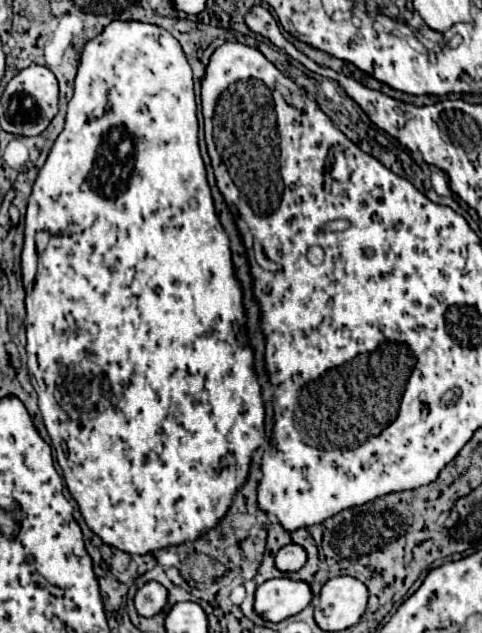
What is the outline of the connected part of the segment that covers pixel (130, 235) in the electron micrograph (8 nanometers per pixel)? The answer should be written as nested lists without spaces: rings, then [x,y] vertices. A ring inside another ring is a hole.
[[[112,22],[110,26],[106,26],[106,30],[92,38],[82,54],[80,54],[80,66],[78,66],[78,74],[76,74],[76,82],[74,82],[74,96],[68,100],[68,112],[66,112],[66,126],[60,132],[60,136],[56,138],[46,164],[42,166],[36,182],[34,182],[34,190],[32,196],[28,198],[28,212],[26,212],[26,226],[24,226],[24,248],[21,253],[21,276],[26,288],[26,316],[24,325],[26,329],[26,364],[30,376],[32,376],[32,384],[36,384],[36,394],[38,394],[38,402],[40,402],[40,412],[42,412],[42,420],[44,426],[52,438],[52,446],[56,450],[56,460],[62,468],[62,476],[64,482],[72,494],[72,498],[78,502],[80,514],[86,520],[88,528],[98,534],[106,544],[124,550],[128,554],[148,554],[166,546],[174,546],[174,544],[182,544],[182,542],[190,542],[194,538],[200,536],[202,530],[212,528],[218,524],[218,520],[226,514],[228,506],[232,504],[232,498],[238,490],[240,484],[244,484],[246,476],[248,476],[248,466],[250,466],[250,458],[254,454],[254,450],[260,446],[262,438],[264,438],[264,406],[262,406],[262,398],[260,398],[260,386],[256,382],[256,374],[252,368],[252,348],[246,346],[246,334],[244,334],[244,308],[242,308],[242,290],[240,284],[234,276],[234,266],[230,260],[230,240],[224,232],[224,228],[220,226],[220,220],[214,212],[214,204],[212,204],[212,196],[210,196],[210,186],[206,180],[206,168],[200,156],[200,148],[198,148],[198,118],[196,118],[196,100],[194,100],[194,82],[192,82],[192,70],[188,60],[184,58],[184,52],[178,44],[178,40],[166,32],[160,26],[152,26],[152,24],[142,24],[142,22]],[[40,236],[50,236],[46,244],[40,244]]]

